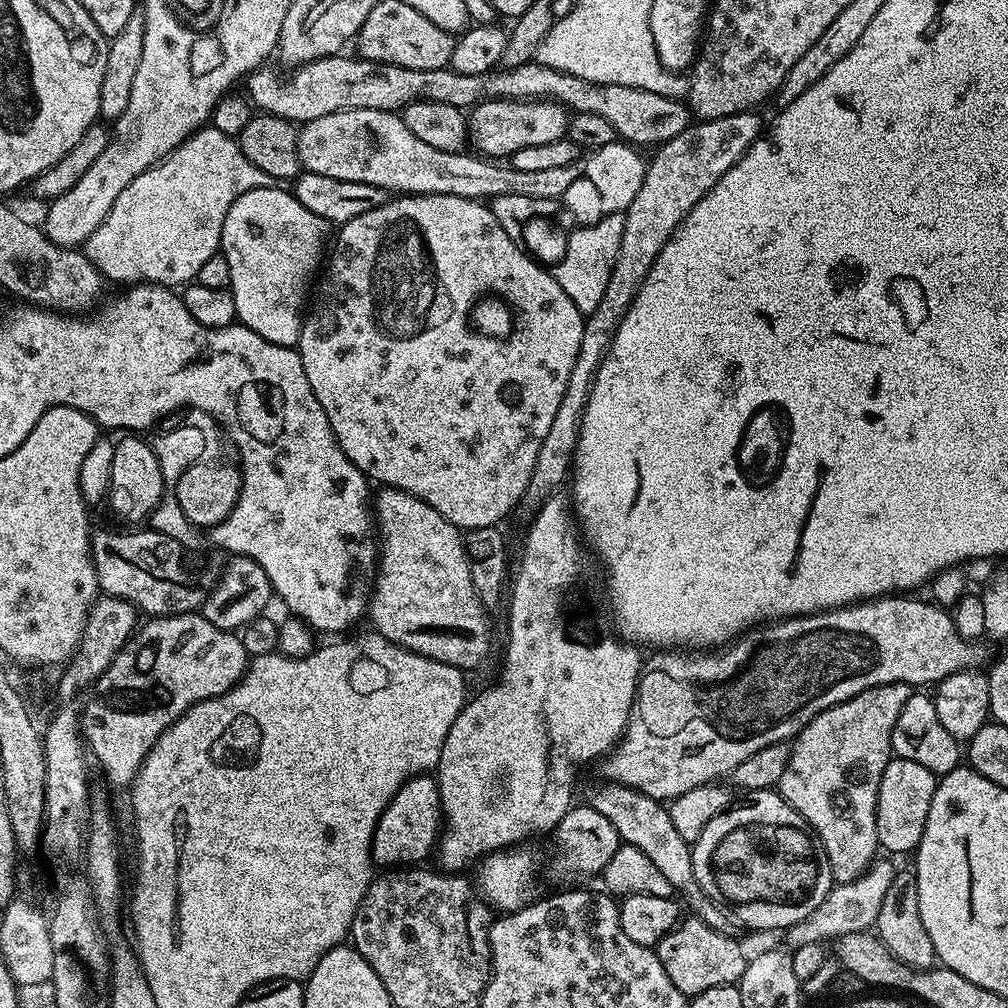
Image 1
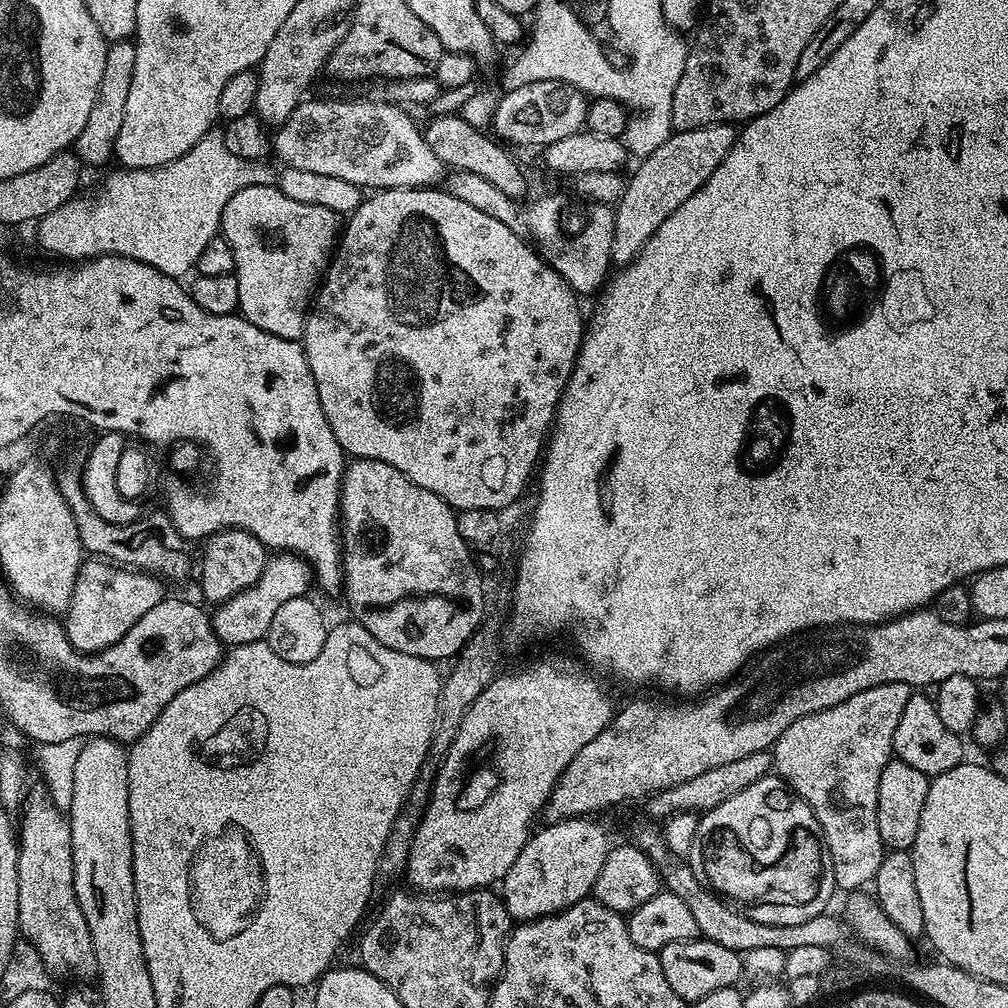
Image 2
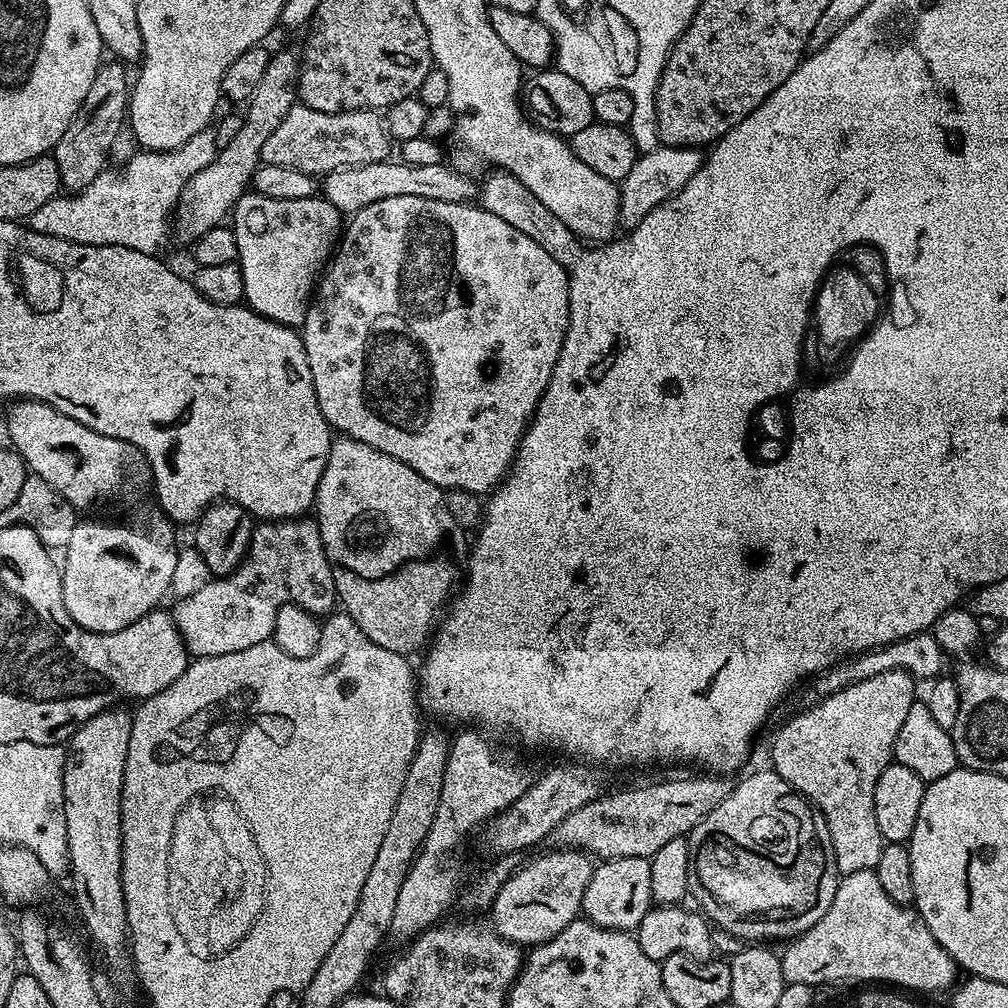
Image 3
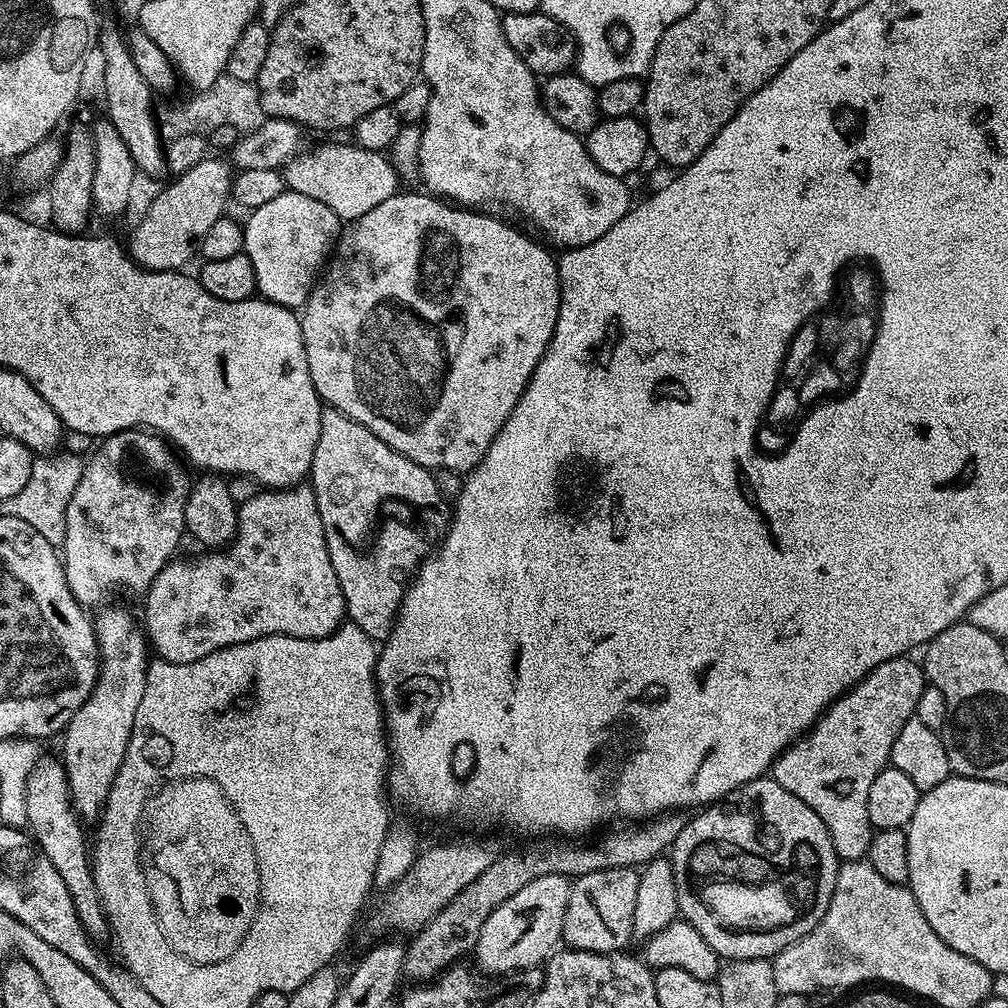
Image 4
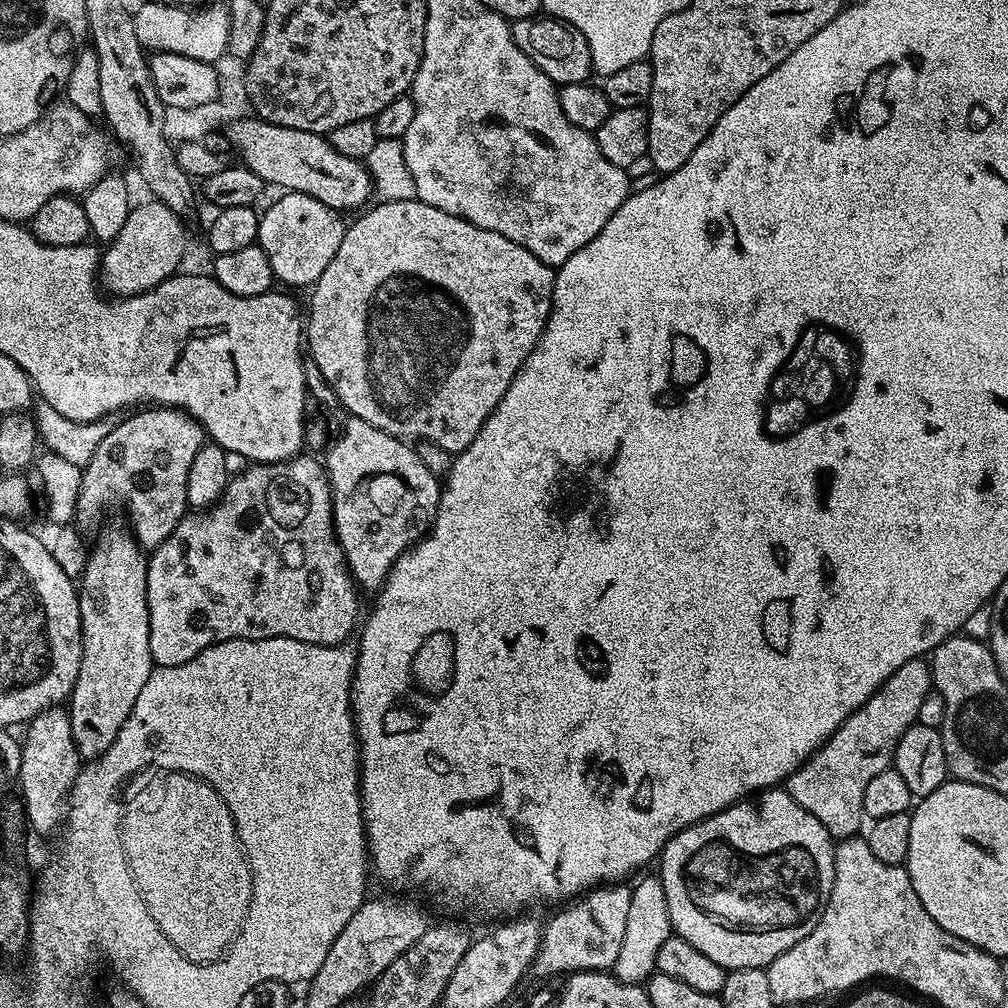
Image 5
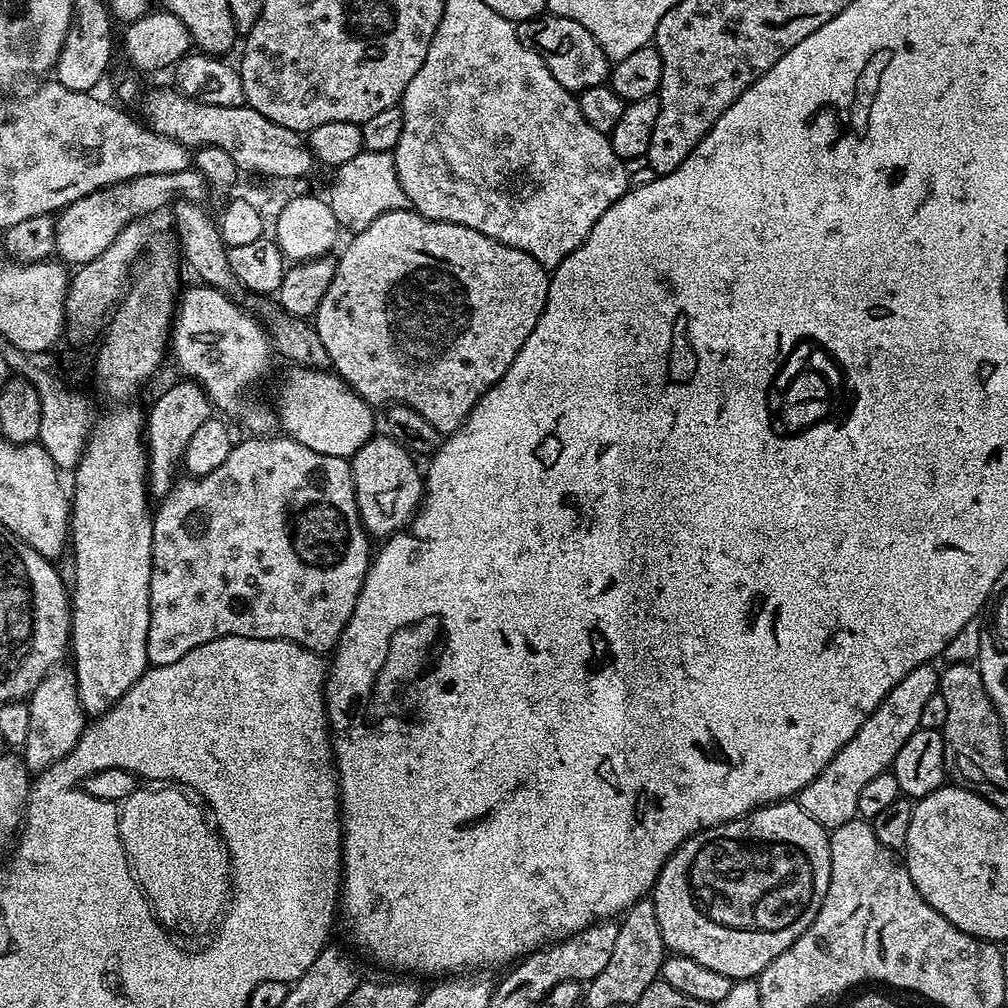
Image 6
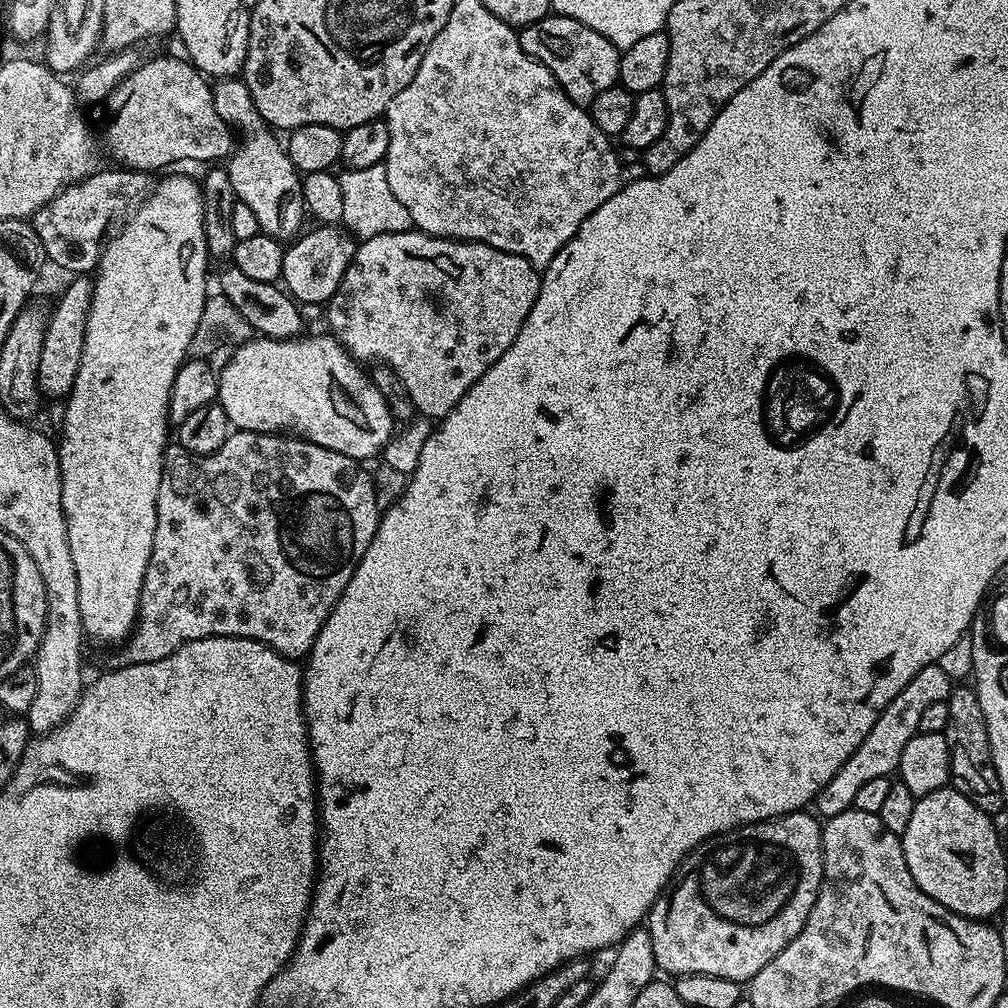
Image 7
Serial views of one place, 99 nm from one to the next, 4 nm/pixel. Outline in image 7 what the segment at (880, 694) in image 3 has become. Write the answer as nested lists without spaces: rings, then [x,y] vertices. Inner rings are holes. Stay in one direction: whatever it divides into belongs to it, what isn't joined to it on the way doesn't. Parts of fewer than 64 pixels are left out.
[[[931,664],[918,670],[918,674],[914,674],[914,678],[910,678],[910,682],[906,682],[902,694],[898,694],[898,698],[894,698],[894,702],[890,702],[890,706],[886,706],[880,711],[878,722],[874,722],[870,734],[866,734],[866,738],[862,738],[862,746],[858,746],[854,750],[854,754],[850,754],[850,758],[846,758],[846,762],[842,762],[838,774],[834,774],[834,778],[830,778],[830,782],[826,782],[824,789],[816,795],[815,811],[824,818],[842,814],[847,808],[852,807],[859,788],[866,782],[870,782],[873,778],[891,777],[900,767],[902,750],[906,750],[906,742],[910,742],[910,738],[914,738],[920,731],[922,714],[925,712],[926,706],[947,700],[953,687],[954,681],[938,664]]]

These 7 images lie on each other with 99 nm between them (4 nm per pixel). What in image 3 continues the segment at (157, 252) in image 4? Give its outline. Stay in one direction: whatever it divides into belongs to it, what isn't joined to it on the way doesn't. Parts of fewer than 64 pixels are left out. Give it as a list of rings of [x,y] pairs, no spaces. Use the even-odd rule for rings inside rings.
[[[294,51],[280,52],[269,59],[266,74],[258,82],[258,90],[246,101],[248,112],[243,113],[242,130],[234,134],[230,146],[220,148],[216,160],[194,174],[182,190],[180,201],[174,209],[174,232],[187,242],[194,242],[206,230],[221,227],[244,195],[249,191],[256,169],[260,167],[260,148],[266,146],[266,138],[278,130],[282,118],[290,114],[293,104],[297,103],[296,82],[300,75],[300,57]]]

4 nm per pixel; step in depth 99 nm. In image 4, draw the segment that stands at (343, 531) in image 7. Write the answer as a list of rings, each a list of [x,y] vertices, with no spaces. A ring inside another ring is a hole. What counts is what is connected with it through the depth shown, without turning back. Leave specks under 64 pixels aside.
[[[301,482],[293,487],[279,490],[260,490],[257,496],[250,497],[245,504],[243,501],[238,508],[238,526],[236,527],[235,540],[223,551],[208,550],[200,555],[204,556],[190,561],[189,564],[183,564],[180,558],[173,559],[160,571],[158,578],[154,578],[154,582],[148,587],[148,591],[143,597],[143,600],[145,600],[142,628],[146,633],[146,640],[151,651],[159,659],[168,660],[172,664],[198,662],[198,658],[206,658],[210,654],[219,652],[222,648],[254,642],[258,638],[266,638],[267,636],[293,636],[294,638],[317,640],[318,638],[326,638],[332,632],[337,632],[341,624],[345,623],[346,613],[342,586],[338,582],[338,574],[334,574],[334,566],[330,562],[322,518],[318,514],[318,502],[314,498],[314,490],[307,483]]]

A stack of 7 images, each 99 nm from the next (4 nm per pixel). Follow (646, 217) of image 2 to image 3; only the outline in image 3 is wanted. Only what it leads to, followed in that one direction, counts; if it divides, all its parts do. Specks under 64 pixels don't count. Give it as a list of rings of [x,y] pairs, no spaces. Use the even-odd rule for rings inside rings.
[[[656,146],[653,152],[648,152],[645,156],[644,153],[637,155],[630,174],[626,174],[626,178],[619,181],[618,184],[620,224],[628,230],[638,226],[638,222],[642,222],[642,218],[646,218],[646,214],[650,214],[650,210],[654,210],[654,206],[666,202],[674,193],[682,190],[682,186],[686,186],[686,182],[690,182],[690,178],[694,178],[701,163],[702,152],[698,148]]]

